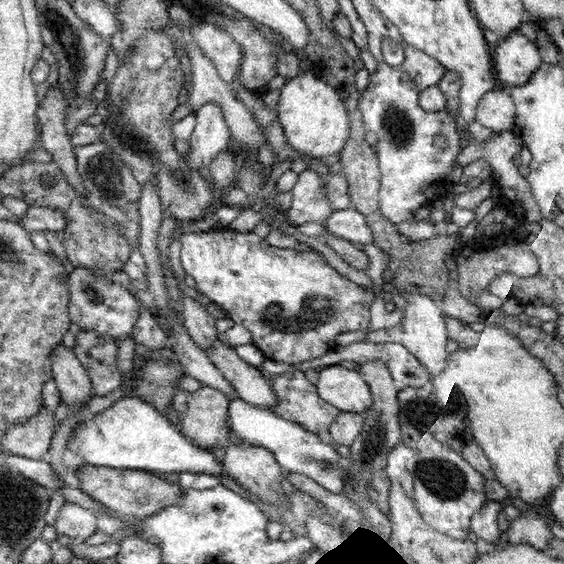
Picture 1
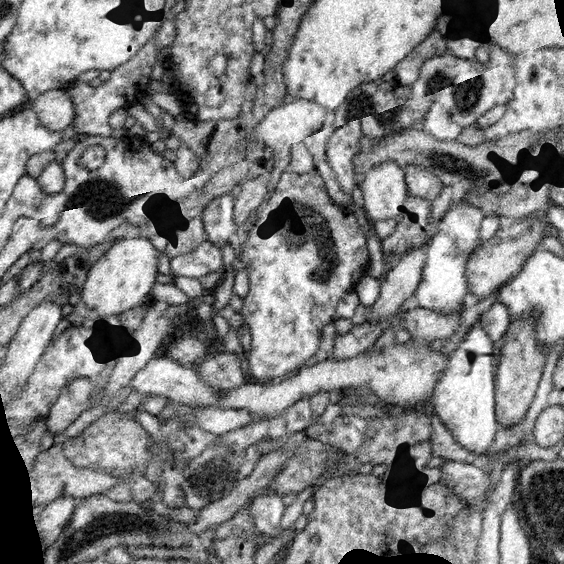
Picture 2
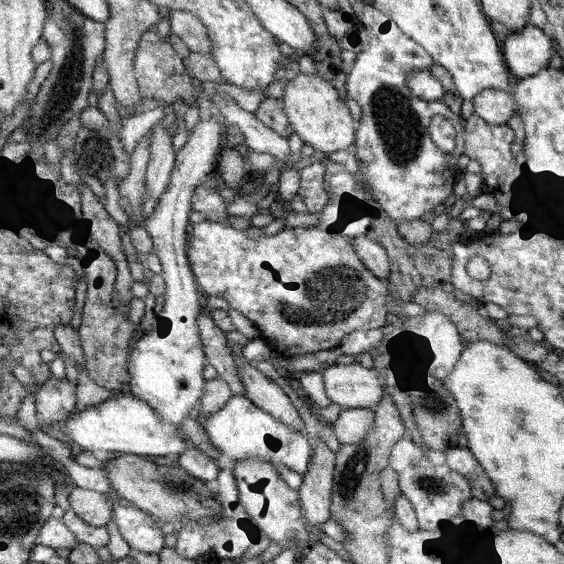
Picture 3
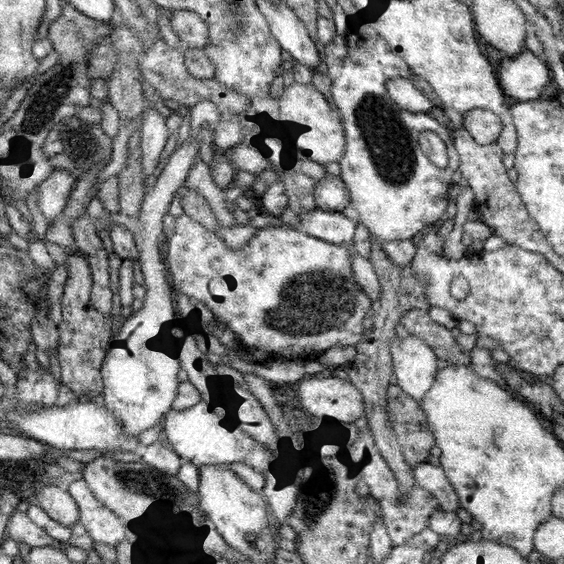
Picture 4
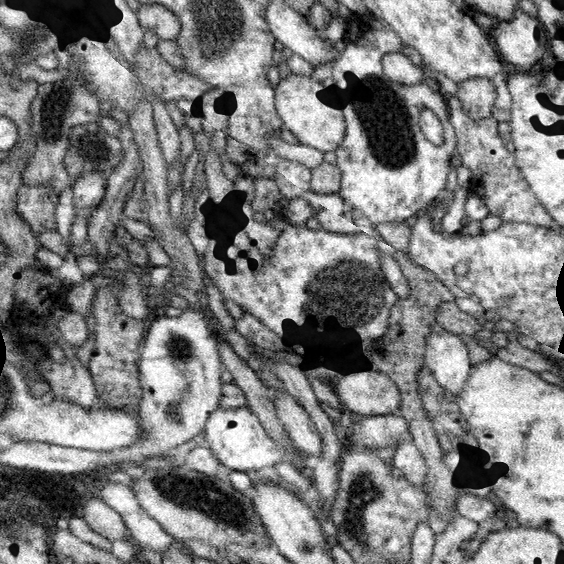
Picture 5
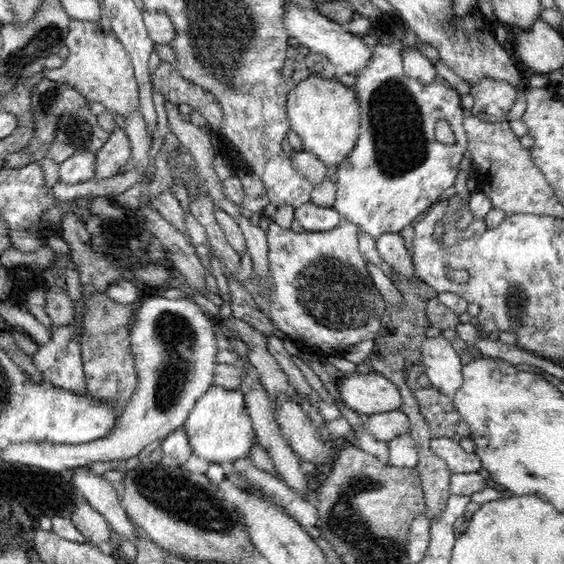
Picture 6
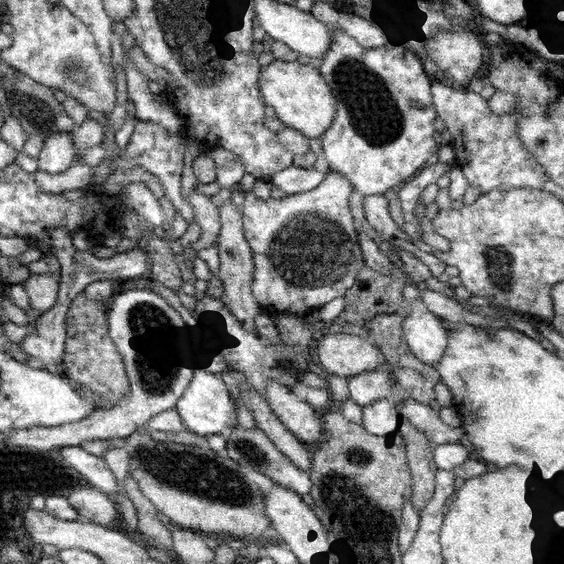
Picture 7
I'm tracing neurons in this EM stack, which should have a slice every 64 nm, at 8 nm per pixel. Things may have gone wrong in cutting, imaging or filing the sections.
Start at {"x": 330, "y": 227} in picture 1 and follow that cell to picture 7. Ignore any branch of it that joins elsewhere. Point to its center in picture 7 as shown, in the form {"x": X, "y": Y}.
{"x": 293, "y": 181}

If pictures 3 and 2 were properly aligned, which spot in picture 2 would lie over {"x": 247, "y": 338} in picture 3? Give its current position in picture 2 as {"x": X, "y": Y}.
{"x": 357, "y": 301}

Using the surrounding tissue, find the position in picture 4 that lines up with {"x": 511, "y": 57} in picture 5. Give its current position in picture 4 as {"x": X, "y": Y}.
{"x": 516, "y": 89}

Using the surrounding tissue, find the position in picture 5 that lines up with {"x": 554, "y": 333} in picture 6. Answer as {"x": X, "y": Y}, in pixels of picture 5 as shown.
{"x": 546, "y": 326}

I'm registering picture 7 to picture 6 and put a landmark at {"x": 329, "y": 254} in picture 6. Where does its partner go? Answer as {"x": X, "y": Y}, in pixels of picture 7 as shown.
{"x": 312, "y": 214}

